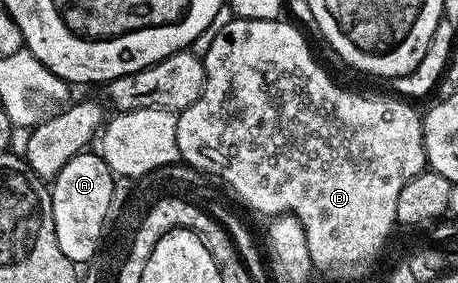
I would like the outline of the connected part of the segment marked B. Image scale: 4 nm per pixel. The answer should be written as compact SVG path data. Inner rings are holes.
M231 17L229 21L226 23L223 21L213 31L214 39L207 44L206 54L201 55L206 83L200 96L192 104L188 104L188 108L177 111L176 144L179 159L207 176L214 178L216 176L220 181L227 182L231 186L232 194L246 198L242 206L249 208L255 215L296 215L304 228L304 236L308 236L308 252L315 267L354 266L357 262L366 262L369 258L376 257L385 248L386 241L389 240L390 233L398 222L396 199L400 197L400 188L404 188L404 184L408 184L412 176L427 169L422 135L422 114L414 111L409 101L398 96L381 98L378 94L357 94L354 90L345 90L344 87L337 86L330 79L329 72L314 59L314 54L306 43L307 35L293 21L244 20L235 17Z

